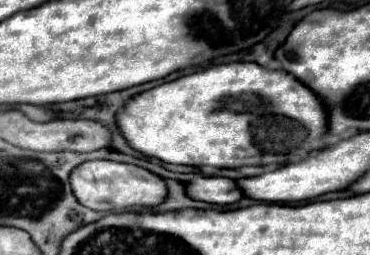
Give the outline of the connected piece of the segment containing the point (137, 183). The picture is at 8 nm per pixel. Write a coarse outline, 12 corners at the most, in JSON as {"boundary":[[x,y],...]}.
{"boundary":[[93,160],[71,174],[83,206],[153,208],[161,176],[133,164]]}

